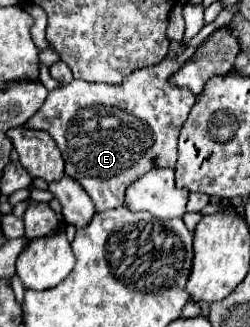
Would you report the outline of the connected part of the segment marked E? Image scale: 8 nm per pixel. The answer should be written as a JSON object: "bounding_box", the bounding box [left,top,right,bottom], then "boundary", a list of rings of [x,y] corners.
{"bounding_box":[26,59,196,213],"boundary":[[[162,59],[152,67],[144,67],[128,75],[124,83],[120,83],[118,87],[86,81],[72,81],[68,85],[60,85],[48,93],[46,105],[42,105],[38,113],[26,121],[28,127],[44,129],[54,137],[66,161],[66,175],[70,175],[84,187],[84,191],[94,201],[98,213],[124,205],[126,187],[138,177],[142,177],[148,169],[176,165],[178,133],[180,127],[184,125],[184,119],[188,117],[190,109],[196,103],[196,97],[188,89],[174,87],[168,83],[168,77],[178,69],[180,69],[178,61]]]}

